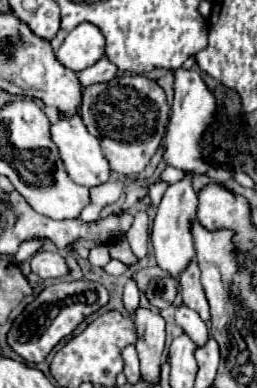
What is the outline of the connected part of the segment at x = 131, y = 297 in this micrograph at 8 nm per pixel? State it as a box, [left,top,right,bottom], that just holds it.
[123,278,139,312]

